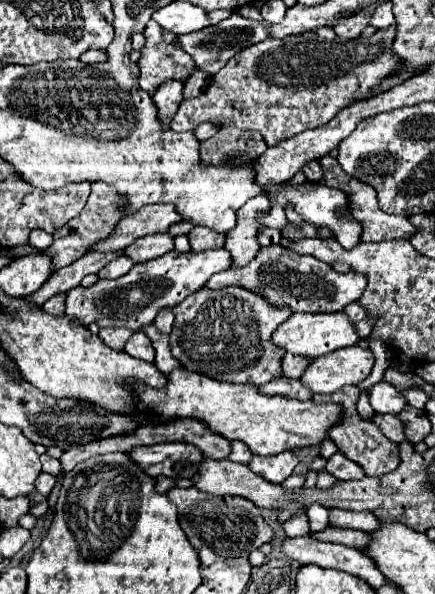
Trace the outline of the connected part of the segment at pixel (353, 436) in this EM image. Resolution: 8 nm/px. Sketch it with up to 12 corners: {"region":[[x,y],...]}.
{"region":[[358,386],[314,394],[344,406],[328,436],[366,476],[400,464],[398,446],[356,412]]}

